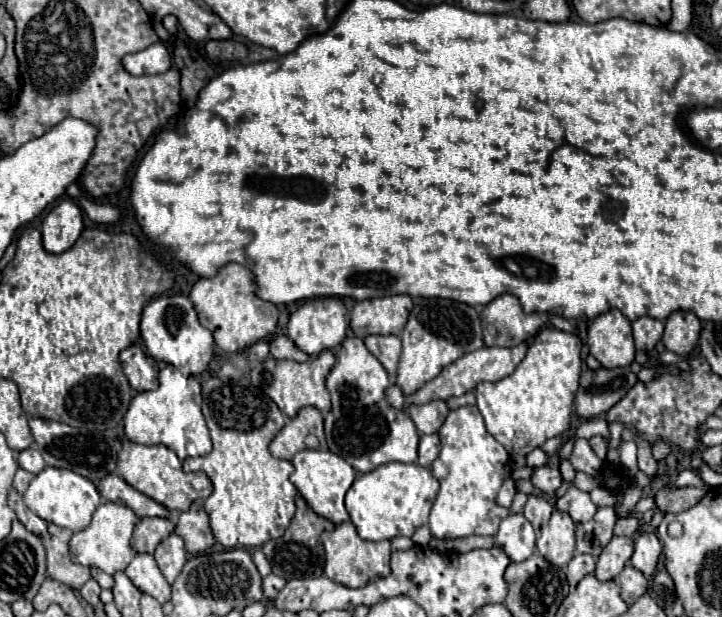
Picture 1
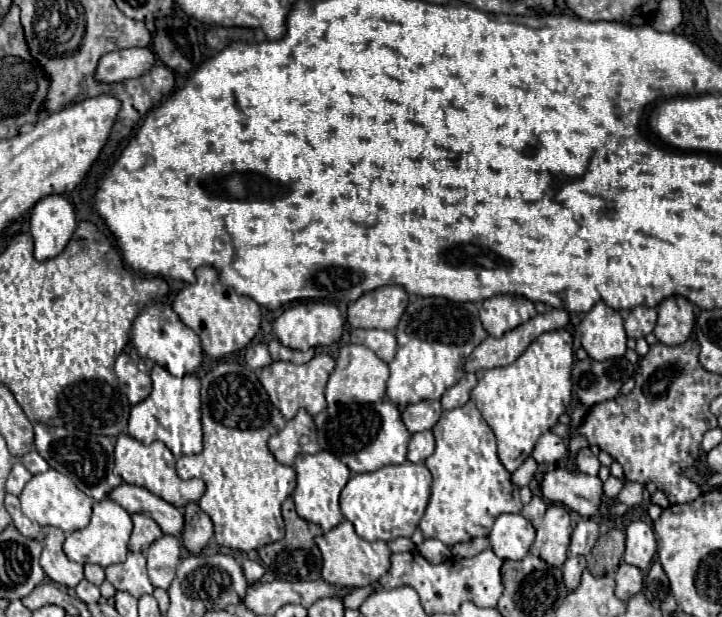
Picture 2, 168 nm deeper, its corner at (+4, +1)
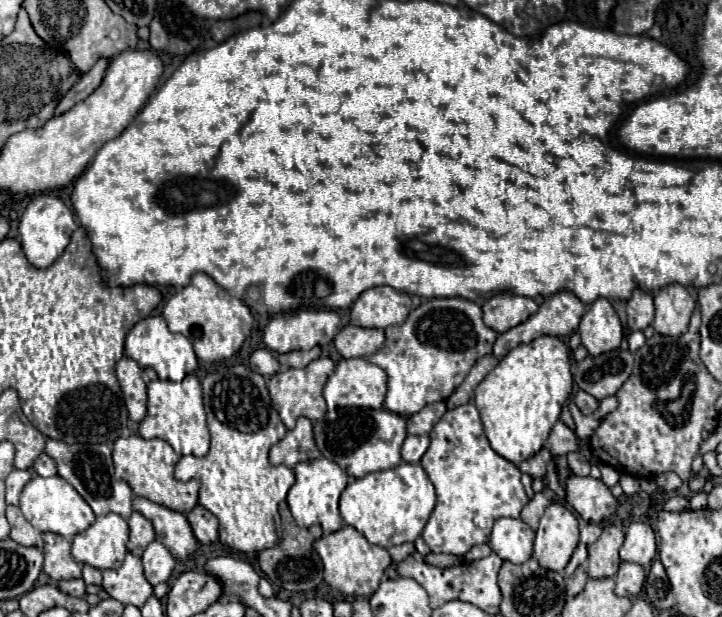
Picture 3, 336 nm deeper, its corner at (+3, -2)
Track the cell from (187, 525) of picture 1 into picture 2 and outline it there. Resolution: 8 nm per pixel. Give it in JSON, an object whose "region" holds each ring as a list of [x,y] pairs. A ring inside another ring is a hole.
{"region":[[[189,503],[183,513],[185,513],[183,543],[189,551],[199,553],[213,537],[213,521],[209,519],[207,513],[201,511],[197,503]]]}

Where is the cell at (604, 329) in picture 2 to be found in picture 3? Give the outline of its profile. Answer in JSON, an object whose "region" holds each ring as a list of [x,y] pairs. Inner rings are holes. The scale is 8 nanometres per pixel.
{"region":[[[598,298],[590,304],[588,312],[582,316],[578,326],[582,346],[592,354],[600,356],[610,350],[618,350],[622,342],[622,324],[612,308],[610,300]]]}

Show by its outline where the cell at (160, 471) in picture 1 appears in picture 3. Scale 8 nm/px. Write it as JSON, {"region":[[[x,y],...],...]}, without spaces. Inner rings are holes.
{"region":[[[132,434],[128,438],[118,438],[114,442],[112,454],[114,454],[116,478],[128,482],[136,496],[148,498],[156,504],[162,504],[162,506],[176,510],[176,512],[182,512],[182,514],[190,512],[198,504],[200,482],[198,480],[180,482],[180,480],[174,478],[174,466],[178,464],[180,454],[176,454],[168,442],[164,442],[160,438],[144,440],[138,434]]]}

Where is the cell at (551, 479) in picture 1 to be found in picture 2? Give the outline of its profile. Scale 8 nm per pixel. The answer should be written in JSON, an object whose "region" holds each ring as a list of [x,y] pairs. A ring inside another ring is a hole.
{"region":[[[561,469],[547,473],[541,481],[541,491],[549,501],[563,503],[581,517],[597,517],[603,497],[603,483],[597,477],[579,473],[577,469]]]}

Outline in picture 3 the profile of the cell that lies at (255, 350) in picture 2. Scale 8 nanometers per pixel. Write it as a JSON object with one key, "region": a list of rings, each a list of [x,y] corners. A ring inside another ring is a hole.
{"region":[[[254,350],[250,356],[250,368],[254,372],[260,372],[262,376],[274,376],[280,364],[268,350]]]}

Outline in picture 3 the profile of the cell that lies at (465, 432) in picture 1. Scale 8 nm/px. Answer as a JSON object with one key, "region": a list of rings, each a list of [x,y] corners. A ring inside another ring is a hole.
{"region":[[[472,402],[448,410],[440,418],[430,432],[430,448],[420,464],[434,484],[438,498],[422,532],[432,552],[464,556],[472,546],[488,542],[496,518],[520,518],[520,510],[528,504],[528,496],[520,482],[520,470],[490,448]]]}

